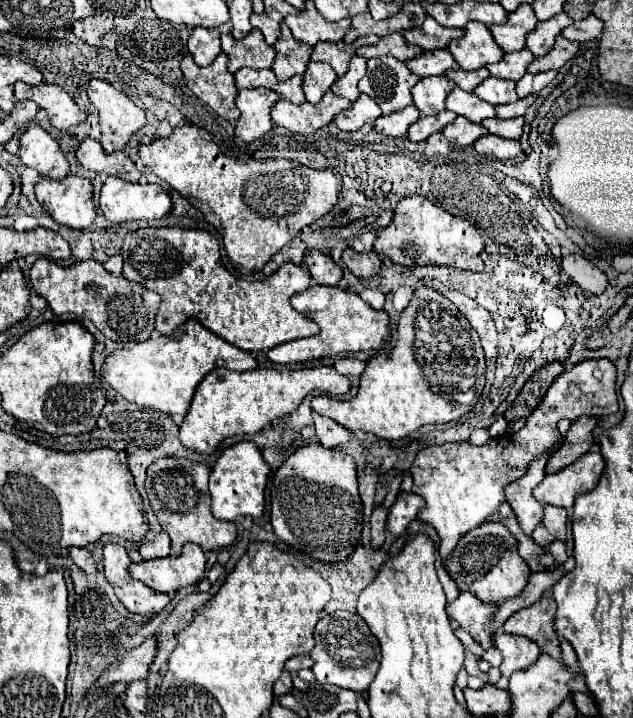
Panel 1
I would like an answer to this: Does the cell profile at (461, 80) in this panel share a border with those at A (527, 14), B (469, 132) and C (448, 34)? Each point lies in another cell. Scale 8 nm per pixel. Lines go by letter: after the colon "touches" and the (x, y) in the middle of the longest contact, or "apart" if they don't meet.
A: apart
B: apart
C: apart

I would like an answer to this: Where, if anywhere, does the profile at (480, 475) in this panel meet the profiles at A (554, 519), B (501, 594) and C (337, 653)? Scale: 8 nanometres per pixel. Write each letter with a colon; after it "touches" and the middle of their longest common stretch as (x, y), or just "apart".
A: apart
B: touches (460, 538)
C: apart

